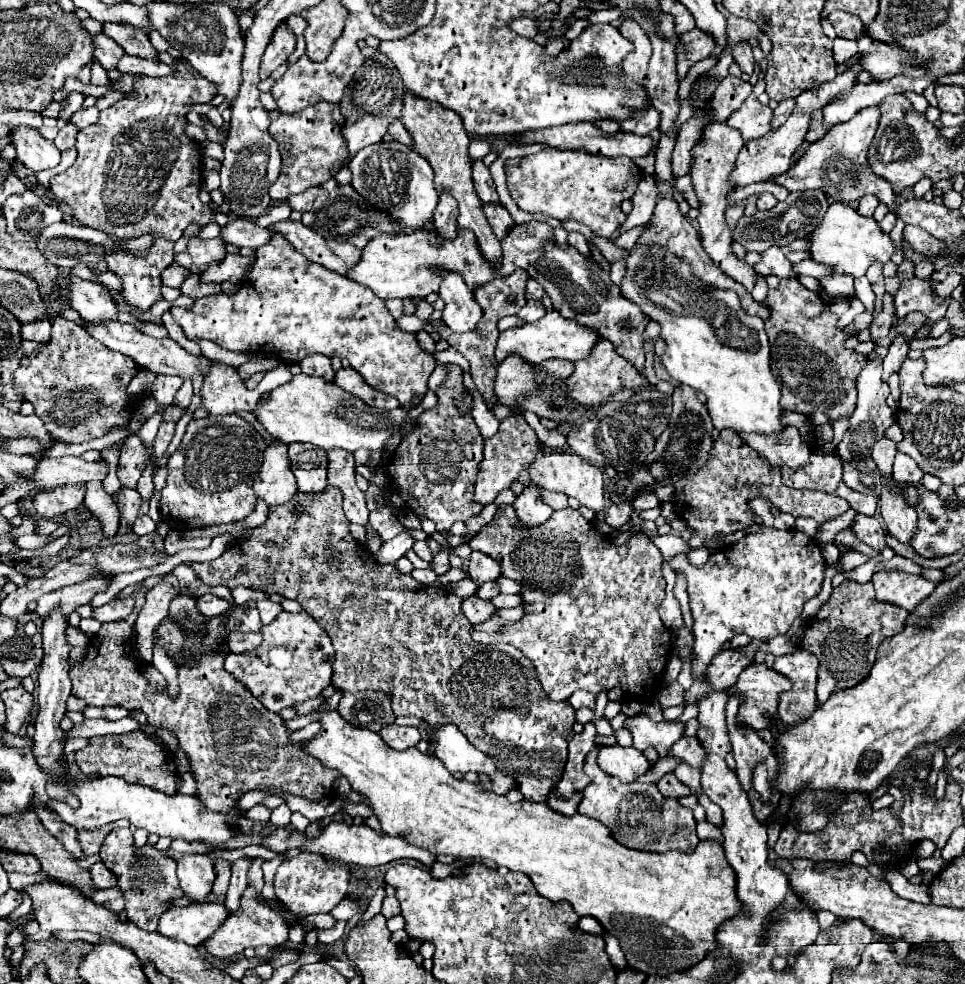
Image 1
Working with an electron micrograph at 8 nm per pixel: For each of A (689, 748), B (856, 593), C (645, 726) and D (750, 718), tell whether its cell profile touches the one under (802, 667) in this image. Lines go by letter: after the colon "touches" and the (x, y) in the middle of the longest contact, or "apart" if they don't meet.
A: apart
B: touches (816, 671)
C: apart
D: touches (781, 691)

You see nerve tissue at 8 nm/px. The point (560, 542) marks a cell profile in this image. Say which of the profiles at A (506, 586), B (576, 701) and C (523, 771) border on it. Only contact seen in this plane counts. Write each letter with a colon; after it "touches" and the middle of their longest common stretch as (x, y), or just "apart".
A: touches (514, 581)
B: touches (583, 690)
C: touches (526, 659)

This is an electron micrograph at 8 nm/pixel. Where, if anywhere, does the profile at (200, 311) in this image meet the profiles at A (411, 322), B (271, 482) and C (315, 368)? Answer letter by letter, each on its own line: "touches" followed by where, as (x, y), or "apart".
A: touches (403, 329)
B: apart
C: touches (315, 354)

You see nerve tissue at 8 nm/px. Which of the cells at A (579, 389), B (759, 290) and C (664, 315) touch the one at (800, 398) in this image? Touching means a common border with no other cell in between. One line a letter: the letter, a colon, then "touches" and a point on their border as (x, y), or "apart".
A: apart
B: touches (766, 296)
C: touches (770, 367)

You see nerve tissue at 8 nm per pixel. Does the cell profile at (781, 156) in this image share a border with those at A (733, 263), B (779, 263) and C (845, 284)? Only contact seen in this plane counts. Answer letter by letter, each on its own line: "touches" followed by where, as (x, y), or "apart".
A: touches (733, 167)
B: apart
C: apart

